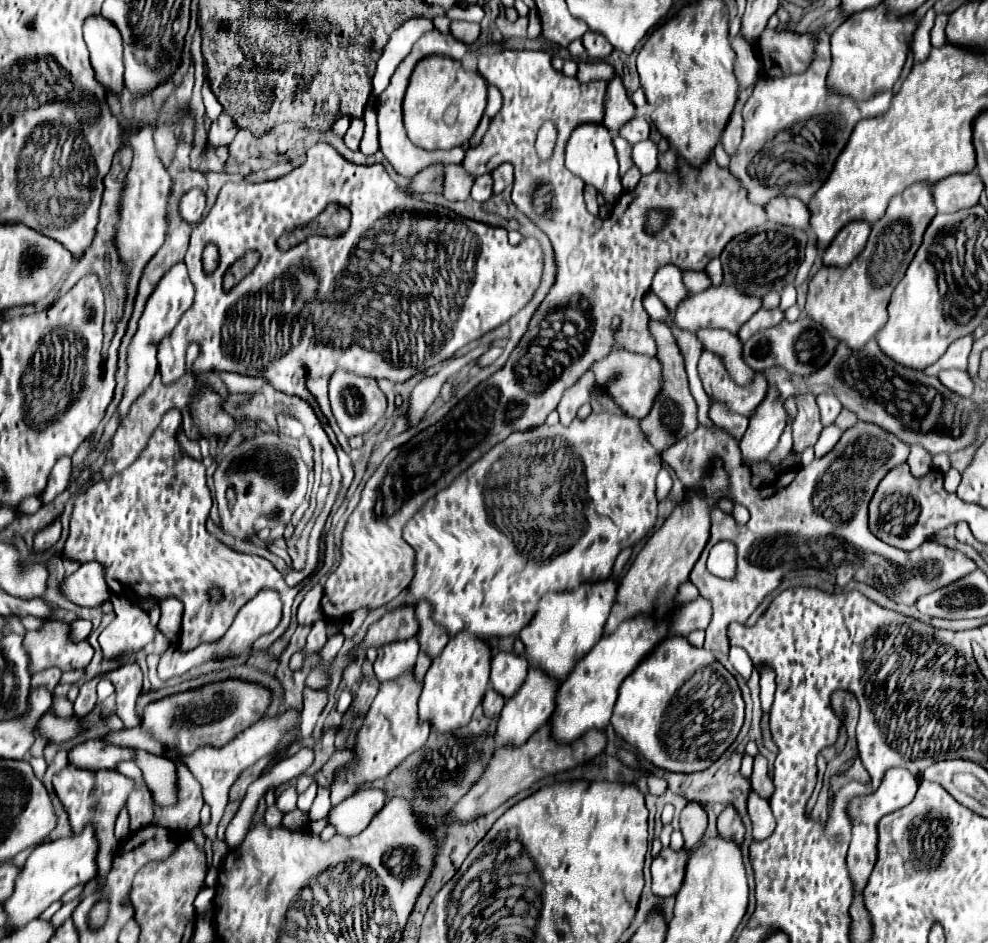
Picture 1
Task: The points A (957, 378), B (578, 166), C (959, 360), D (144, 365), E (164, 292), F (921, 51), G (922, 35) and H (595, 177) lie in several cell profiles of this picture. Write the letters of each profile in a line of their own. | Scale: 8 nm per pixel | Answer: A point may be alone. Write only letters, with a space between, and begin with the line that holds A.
A
B H
C
D E
F G

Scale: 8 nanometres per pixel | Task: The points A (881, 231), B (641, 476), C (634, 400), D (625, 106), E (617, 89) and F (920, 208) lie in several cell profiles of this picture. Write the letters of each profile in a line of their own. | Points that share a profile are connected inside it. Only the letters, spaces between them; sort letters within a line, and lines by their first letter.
A F
B
C
D E

